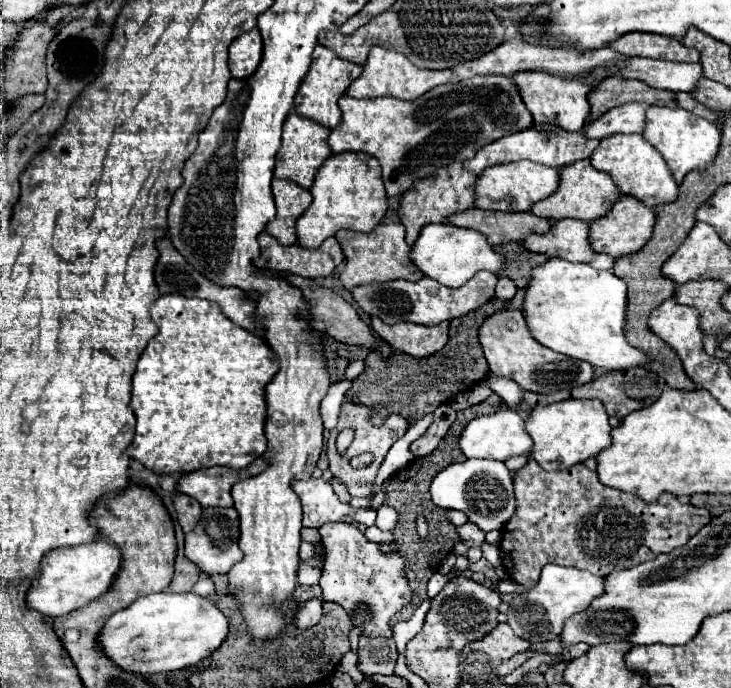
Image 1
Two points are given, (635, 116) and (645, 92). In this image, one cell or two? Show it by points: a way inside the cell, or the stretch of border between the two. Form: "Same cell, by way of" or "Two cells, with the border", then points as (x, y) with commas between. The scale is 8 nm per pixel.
Two cells, with the border (595, 120), (598, 120), (615, 106), (620, 106), (625, 104), (625, 102), (643, 101), (652, 105)

